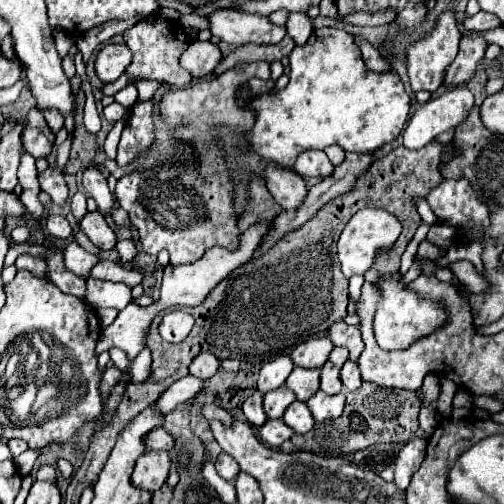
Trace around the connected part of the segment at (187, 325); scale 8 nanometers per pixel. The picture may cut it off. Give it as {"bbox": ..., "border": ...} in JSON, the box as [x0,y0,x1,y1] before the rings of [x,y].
{"bbox":[160,310,194,342],"border":[[[172,310],[164,316],[162,326],[160,326],[160,336],[168,342],[182,342],[194,326],[192,314],[184,310]]]}

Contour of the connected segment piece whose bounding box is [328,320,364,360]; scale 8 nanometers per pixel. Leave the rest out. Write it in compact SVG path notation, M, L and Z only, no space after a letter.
M344 320L332 324L328 336L334 342L334 346L346 346L350 350L350 360L356 360L360 356L360 352L364 350L364 342L360 338L360 328L350 326Z

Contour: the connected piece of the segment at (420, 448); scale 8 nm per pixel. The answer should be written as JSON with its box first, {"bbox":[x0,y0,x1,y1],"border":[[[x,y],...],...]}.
{"bbox":[396,438,426,488],"border":[[[414,438],[410,440],[398,454],[396,458],[396,486],[400,488],[408,488],[412,474],[420,468],[422,460],[424,460],[424,452],[426,452],[426,440],[422,438]]]}

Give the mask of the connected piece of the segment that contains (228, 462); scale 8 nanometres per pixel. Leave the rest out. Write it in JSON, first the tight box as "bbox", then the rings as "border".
{"bbox":[216,452,240,482],"border":[[[222,452],[222,454],[216,458],[216,470],[218,470],[218,474],[220,474],[224,480],[232,482],[232,480],[238,476],[240,466],[238,466],[238,462],[236,462],[234,458],[230,458],[228,454]]]}

